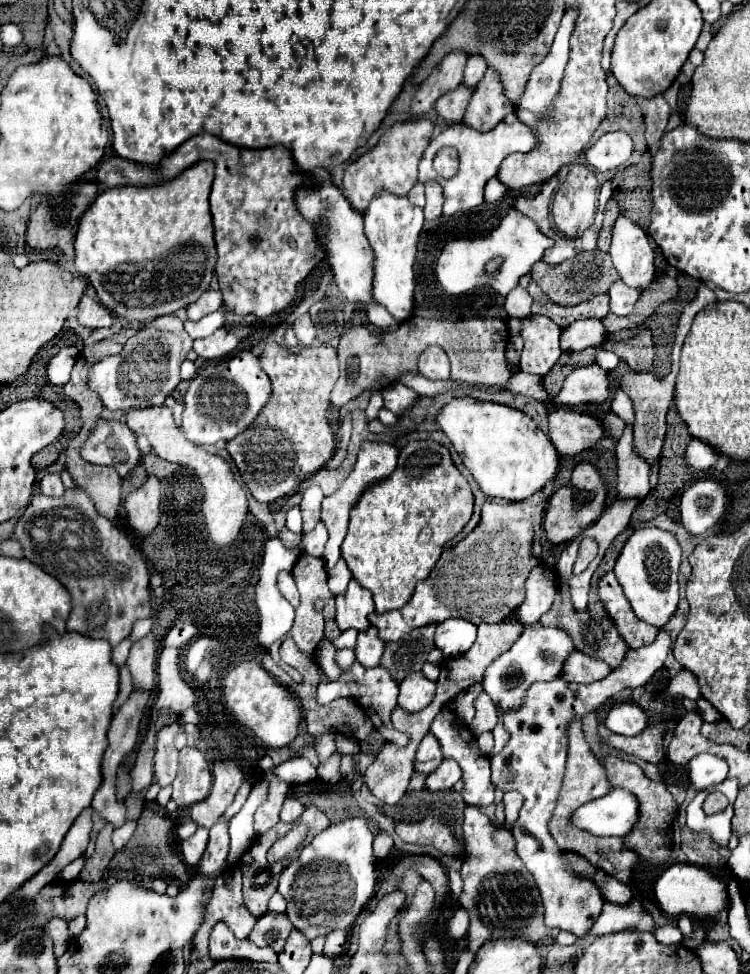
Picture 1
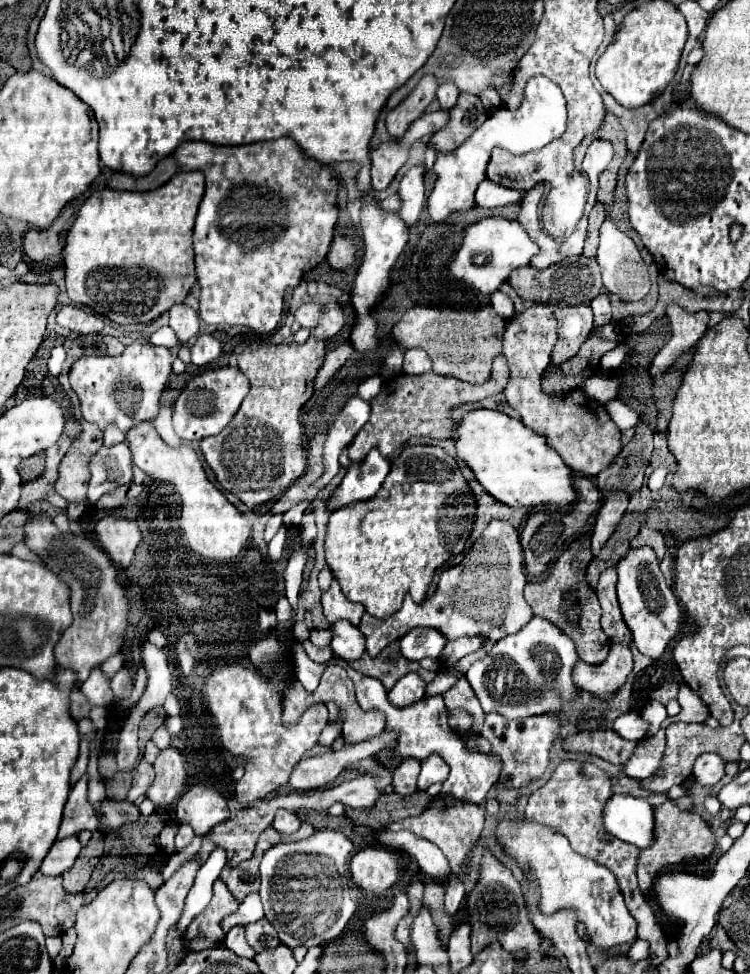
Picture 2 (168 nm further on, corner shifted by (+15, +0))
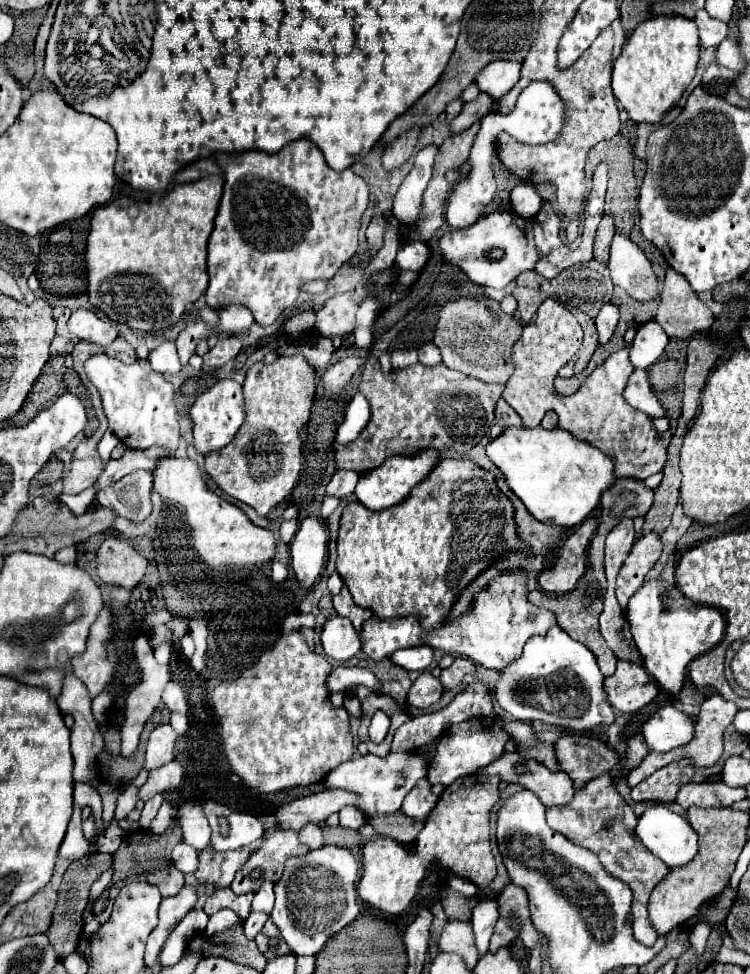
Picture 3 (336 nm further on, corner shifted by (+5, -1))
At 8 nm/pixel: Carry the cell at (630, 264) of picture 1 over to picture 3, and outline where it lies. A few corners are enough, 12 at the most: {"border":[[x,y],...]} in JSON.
{"border":[[615,234],[607,268],[637,302],[655,298],[643,250]]}

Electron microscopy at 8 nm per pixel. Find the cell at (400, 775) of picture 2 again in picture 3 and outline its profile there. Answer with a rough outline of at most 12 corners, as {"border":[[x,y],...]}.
{"border":[[427,780],[403,802],[401,812],[425,822],[437,804]]}

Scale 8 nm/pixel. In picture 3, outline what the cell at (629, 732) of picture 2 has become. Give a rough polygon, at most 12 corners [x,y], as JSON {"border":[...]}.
{"border":[[657,710],[641,728],[651,750],[669,752],[693,740],[689,714]]}

